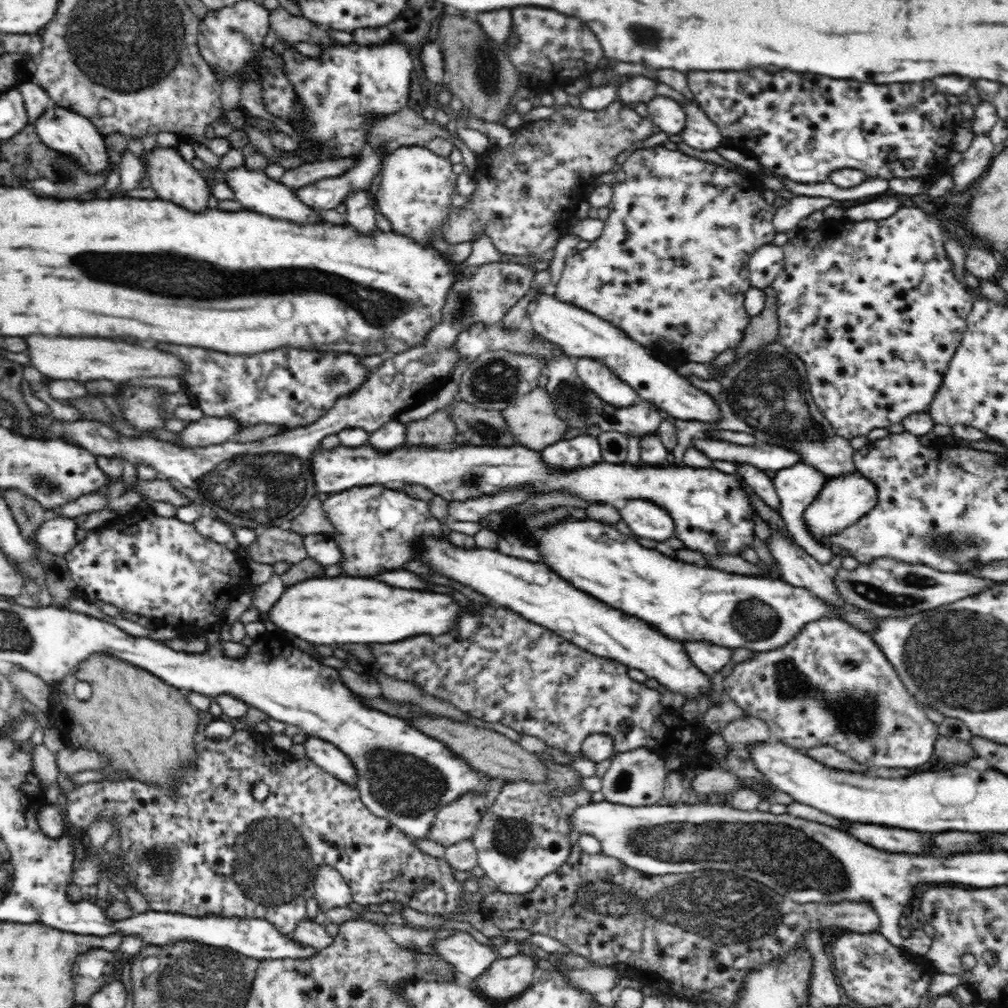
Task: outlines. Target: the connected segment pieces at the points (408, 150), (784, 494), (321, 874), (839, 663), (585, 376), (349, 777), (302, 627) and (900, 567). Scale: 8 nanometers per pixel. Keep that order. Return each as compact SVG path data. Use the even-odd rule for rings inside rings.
M402 146L384 158L380 188L374 200L396 232L420 244L426 244L430 238L444 238L439 228L449 217L450 194L456 191L457 174L452 171L452 165L449 159L436 155L426 146Z
M798 462L798 464L790 466L790 468L775 471L775 475L772 478L772 482L780 499L779 503L782 506L778 512L782 519L784 519L786 529L788 529L790 536L792 536L796 544L800 545L810 556L813 556L822 564L828 564L832 560L832 551L830 551L830 548L824 548L818 541L814 540L812 534L806 529L802 516L806 508L818 496L818 492L820 492L827 480L828 478L824 477L824 474L820 473L818 469L804 462Z
M320 865L315 872L312 908L320 908L324 912L330 908L347 907L353 902L351 888L347 880L334 868Z
M826 617L813 620L808 623L792 640L789 640L783 647L768 652L756 653L751 659L733 664L732 673L723 681L723 690L730 694L730 698L752 717L764 720L770 728L770 739L768 742L780 742L794 749L810 749L820 746L832 746L835 750L846 754L867 766L886 766L886 768L917 768L926 764L934 754L934 744L939 738L939 728L934 722L928 720L925 714L924 704L918 702L904 686L897 670L889 662L888 657L874 643L870 634L862 632L838 617L830 619Z
M579 357L574 361L579 378L605 404L616 408L628 408L633 405L637 392L629 384L616 377L616 374L612 373L602 362Z
M308 737L303 743L306 749L306 757L312 762L320 765L326 772L334 776L337 780L356 788L358 773L340 749L329 744L326 740Z
M338 575L338 578L310 578L300 580L292 586L284 588L278 602L270 608L267 617L278 629L292 633L311 644L325 644L334 646L336 644L390 644L400 642L408 637L418 634L429 634L440 636L444 632L450 632L461 606L454 602L454 598L444 593L432 594L432 591L406 590L406 588L394 588L378 580Z
M889 556L876 558L872 564L859 564L851 571L840 566L832 581L848 604L860 607L877 618L914 616L924 610L952 604L966 596L974 596L984 588L998 584L998 581L977 577L970 572L938 572L923 564L906 564ZM898 596L900 600L896 600Z

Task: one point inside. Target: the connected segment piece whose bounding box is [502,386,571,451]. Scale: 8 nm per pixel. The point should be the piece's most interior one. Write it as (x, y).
(532, 420)

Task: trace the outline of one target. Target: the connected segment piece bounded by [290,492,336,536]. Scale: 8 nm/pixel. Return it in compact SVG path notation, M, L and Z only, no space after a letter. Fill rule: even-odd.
M318 492L308 500L306 506L302 514L290 522L291 531L300 535L328 533L331 536L335 536L336 528L324 514Z

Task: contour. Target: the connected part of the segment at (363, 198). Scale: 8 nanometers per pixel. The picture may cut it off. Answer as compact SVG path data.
M350 191L344 203L347 206L347 224L354 226L362 234L376 230L374 203L368 198L366 191Z

